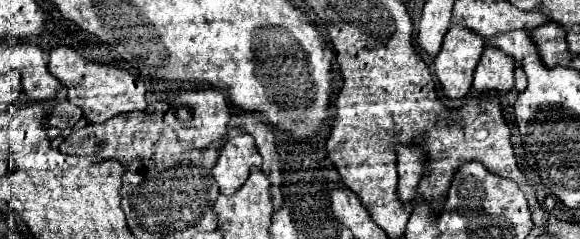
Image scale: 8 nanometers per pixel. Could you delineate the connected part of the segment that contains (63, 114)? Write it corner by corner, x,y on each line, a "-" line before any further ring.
67,99
57,103
51,113
47,115
47,125
49,127
57,127
57,129
67,129
67,127
73,127
79,119
83,117
81,109
71,105

